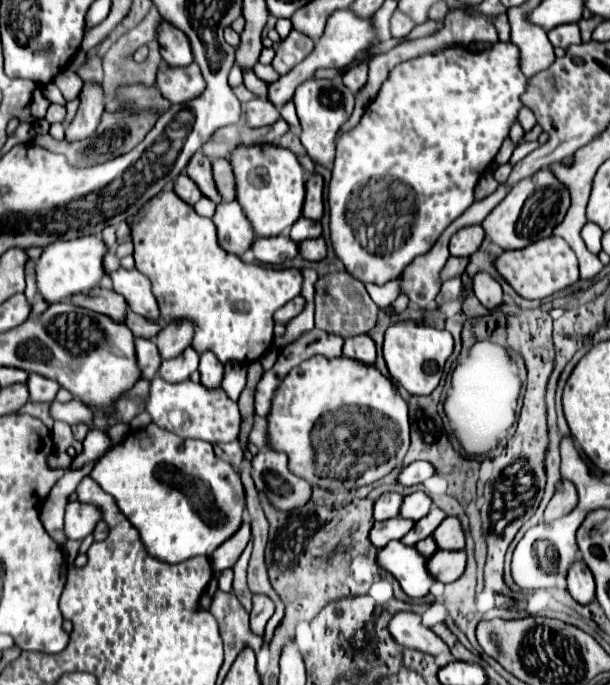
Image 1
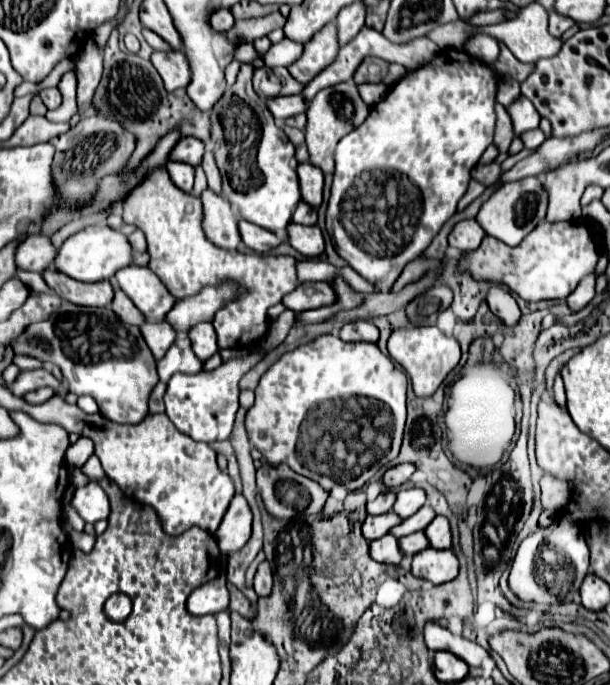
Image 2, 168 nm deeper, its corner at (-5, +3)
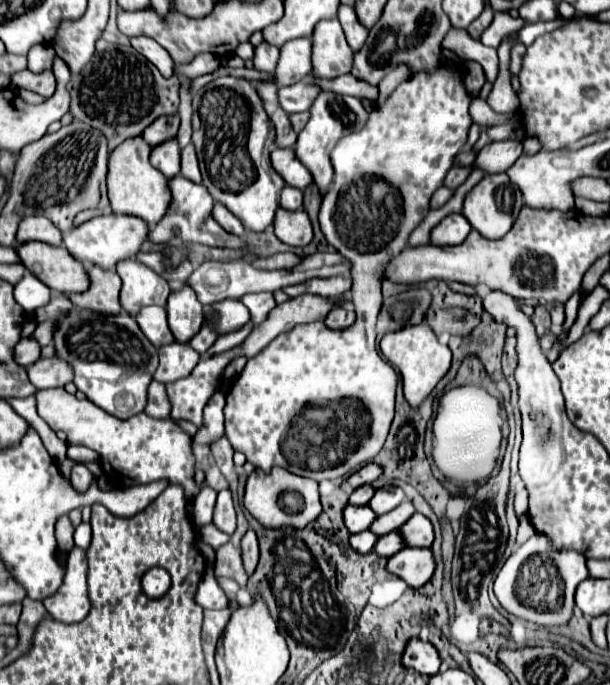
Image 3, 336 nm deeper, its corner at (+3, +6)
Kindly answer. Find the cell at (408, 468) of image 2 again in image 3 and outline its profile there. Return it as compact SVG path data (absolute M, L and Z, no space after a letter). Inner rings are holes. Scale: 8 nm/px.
M365 464L361 470L357 470L355 474L351 474L345 480L345 484L349 484L351 488L357 488L357 486L363 486L363 484L371 484L379 476L381 476L381 466L377 466L377 464Z

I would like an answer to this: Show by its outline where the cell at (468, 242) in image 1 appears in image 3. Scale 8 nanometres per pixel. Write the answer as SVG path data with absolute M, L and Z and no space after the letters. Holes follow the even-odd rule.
M449 214L431 230L429 236L433 244L461 244L469 232L471 224L463 214Z

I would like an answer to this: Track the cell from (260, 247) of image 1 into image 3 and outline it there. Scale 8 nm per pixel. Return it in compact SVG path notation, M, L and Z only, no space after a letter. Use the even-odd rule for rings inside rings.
M215 202L213 206L213 218L217 220L217 224L221 228L225 228L229 234L237 234L237 236L243 236L245 234L245 228L241 226L241 220L237 220L223 204Z

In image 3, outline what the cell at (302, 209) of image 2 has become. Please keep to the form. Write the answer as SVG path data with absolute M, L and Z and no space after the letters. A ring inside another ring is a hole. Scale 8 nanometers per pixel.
M285 186L281 190L281 198L279 198L281 208L285 210L299 210L303 206L303 192L299 188L293 186Z

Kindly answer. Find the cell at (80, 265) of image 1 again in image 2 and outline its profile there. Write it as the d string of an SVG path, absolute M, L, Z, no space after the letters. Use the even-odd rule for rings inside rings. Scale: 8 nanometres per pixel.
M91 225L83 231L71 235L61 249L55 255L53 269L57 273L63 273L71 279L83 281L83 283L97 283L103 279L111 279L119 269L127 267L131 263L131 245L127 237L121 231L111 229L109 225Z

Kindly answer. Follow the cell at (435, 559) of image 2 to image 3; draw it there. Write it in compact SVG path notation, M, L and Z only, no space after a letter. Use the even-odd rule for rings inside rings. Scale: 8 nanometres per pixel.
M401 548L387 560L387 572L399 576L407 586L421 588L433 576L435 562L429 548Z

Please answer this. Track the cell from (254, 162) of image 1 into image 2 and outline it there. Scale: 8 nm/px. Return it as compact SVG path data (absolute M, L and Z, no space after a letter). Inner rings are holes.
M243 63L235 85L225 91L225 97L221 97L211 113L211 141L215 141L215 157L223 175L223 195L231 201L233 211L263 229L285 233L301 201L295 147L283 129L275 125L269 109L265 109L265 99L255 95L251 77L253 65Z

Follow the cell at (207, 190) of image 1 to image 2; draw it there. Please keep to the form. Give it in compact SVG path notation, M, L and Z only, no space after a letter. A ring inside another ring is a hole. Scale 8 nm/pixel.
M185 137L185 141L181 141L177 149L173 149L173 161L181 161L197 167L203 161L203 153L205 153L205 145L201 141L197 141L195 137Z

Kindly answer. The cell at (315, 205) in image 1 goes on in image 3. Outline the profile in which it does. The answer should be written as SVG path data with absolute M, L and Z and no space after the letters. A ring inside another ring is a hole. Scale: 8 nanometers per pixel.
M275 148L271 152L271 164L275 172L289 184L299 190L303 190L307 184L313 182L309 170L297 160L295 152L291 148Z

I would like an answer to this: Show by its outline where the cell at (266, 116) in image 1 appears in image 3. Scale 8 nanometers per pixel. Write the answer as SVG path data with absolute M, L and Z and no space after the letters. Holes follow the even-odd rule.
M301 80L293 86L279 88L279 104L289 112L305 112L311 108L313 100L319 96L321 88L309 80Z

